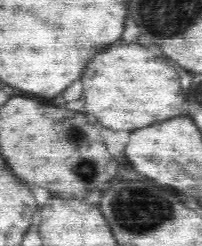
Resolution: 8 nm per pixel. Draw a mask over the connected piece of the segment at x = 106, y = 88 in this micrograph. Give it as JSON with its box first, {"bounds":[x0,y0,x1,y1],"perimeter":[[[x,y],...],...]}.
{"bounds":[80,40,184,132],"perimeter":[[[118,40],[92,58],[80,80],[86,88],[86,110],[96,116],[98,124],[110,130],[132,132],[182,114],[180,106],[184,104],[184,96],[178,70],[168,64],[164,56],[154,56],[150,48],[124,44]]]}

